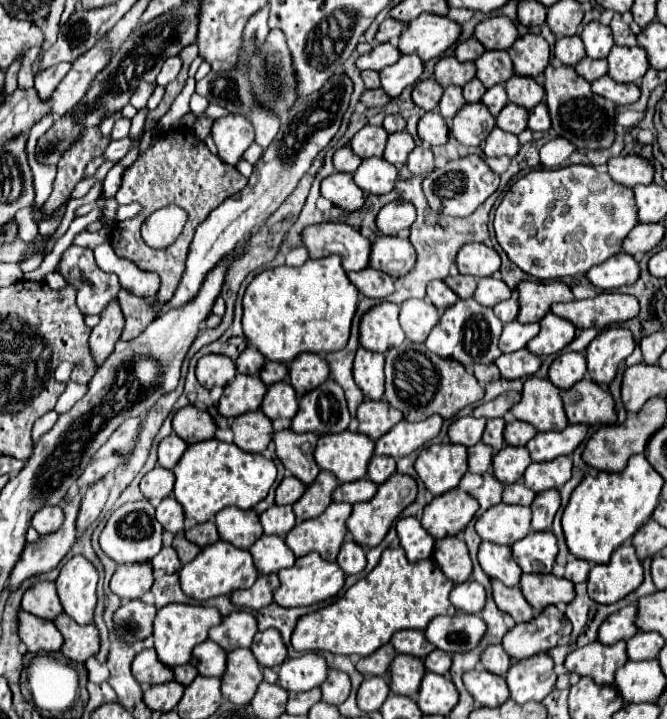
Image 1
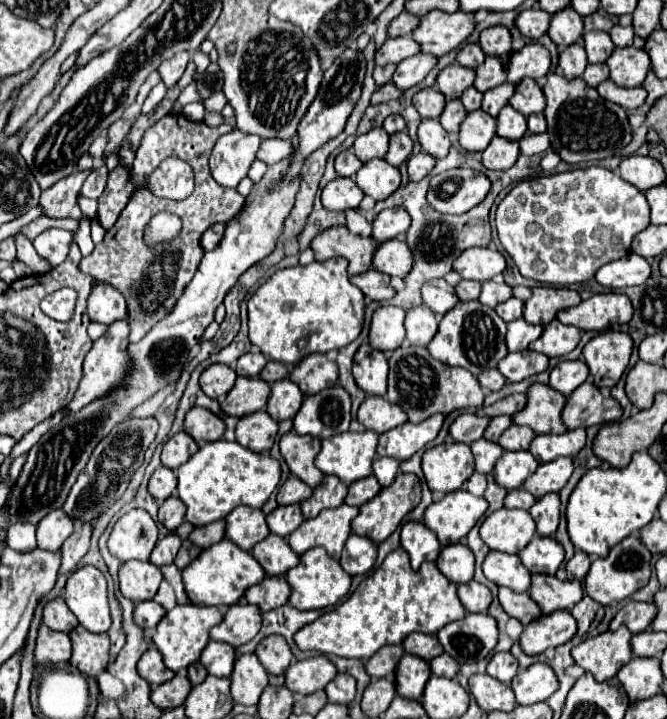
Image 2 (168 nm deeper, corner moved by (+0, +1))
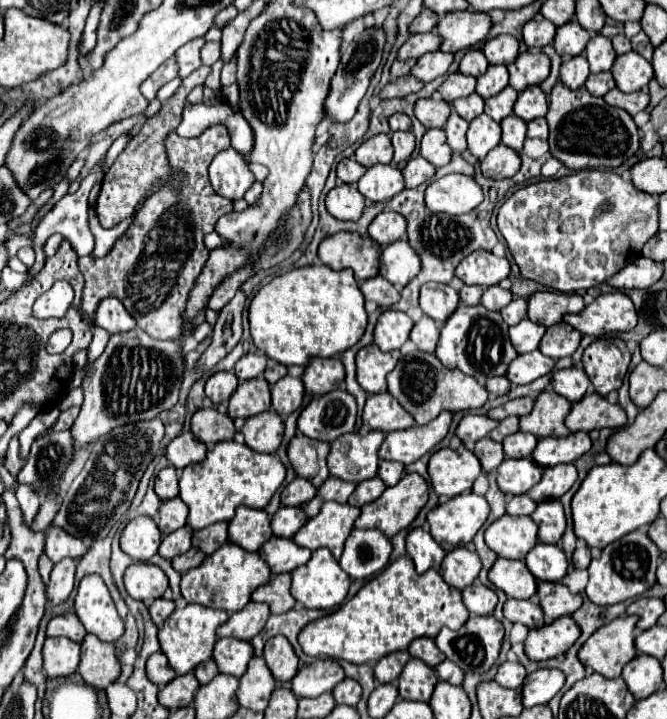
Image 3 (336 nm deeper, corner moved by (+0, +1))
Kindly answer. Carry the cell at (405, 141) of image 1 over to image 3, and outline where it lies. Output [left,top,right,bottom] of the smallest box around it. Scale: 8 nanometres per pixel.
[390,131,414,163]

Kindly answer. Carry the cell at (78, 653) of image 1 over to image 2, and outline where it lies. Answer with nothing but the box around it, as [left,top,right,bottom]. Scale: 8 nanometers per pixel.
[68,625,110,677]

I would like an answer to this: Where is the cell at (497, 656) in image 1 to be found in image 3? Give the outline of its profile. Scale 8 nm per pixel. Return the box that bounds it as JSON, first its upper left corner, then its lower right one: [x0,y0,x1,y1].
[494,661,526,689]

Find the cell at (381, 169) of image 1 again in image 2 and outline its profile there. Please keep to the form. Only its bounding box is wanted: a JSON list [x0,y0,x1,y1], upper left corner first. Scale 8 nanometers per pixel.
[356,159,400,201]

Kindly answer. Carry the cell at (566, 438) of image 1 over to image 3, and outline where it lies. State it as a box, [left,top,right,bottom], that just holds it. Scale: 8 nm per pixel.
[532,431,592,467]

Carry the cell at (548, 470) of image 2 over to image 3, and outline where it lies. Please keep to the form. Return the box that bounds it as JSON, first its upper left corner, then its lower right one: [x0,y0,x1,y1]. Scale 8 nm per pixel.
[530,463,578,503]

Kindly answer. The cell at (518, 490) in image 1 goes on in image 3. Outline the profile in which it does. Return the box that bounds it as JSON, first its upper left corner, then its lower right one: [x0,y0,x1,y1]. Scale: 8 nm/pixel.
[508,495,536,515]

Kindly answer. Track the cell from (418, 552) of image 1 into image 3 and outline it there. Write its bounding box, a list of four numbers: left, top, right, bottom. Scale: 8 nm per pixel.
[406,529,444,575]

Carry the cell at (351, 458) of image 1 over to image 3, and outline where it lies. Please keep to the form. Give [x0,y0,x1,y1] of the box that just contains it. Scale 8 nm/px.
[328,431,384,483]

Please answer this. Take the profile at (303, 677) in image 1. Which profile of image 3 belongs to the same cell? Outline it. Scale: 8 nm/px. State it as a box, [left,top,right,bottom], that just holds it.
[292,659,344,697]

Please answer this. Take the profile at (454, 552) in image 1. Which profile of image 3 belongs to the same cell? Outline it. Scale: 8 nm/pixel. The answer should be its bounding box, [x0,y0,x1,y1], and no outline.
[440,547,482,591]

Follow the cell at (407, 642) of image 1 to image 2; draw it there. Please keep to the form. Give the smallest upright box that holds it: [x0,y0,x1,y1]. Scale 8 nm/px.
[402,633,444,659]

